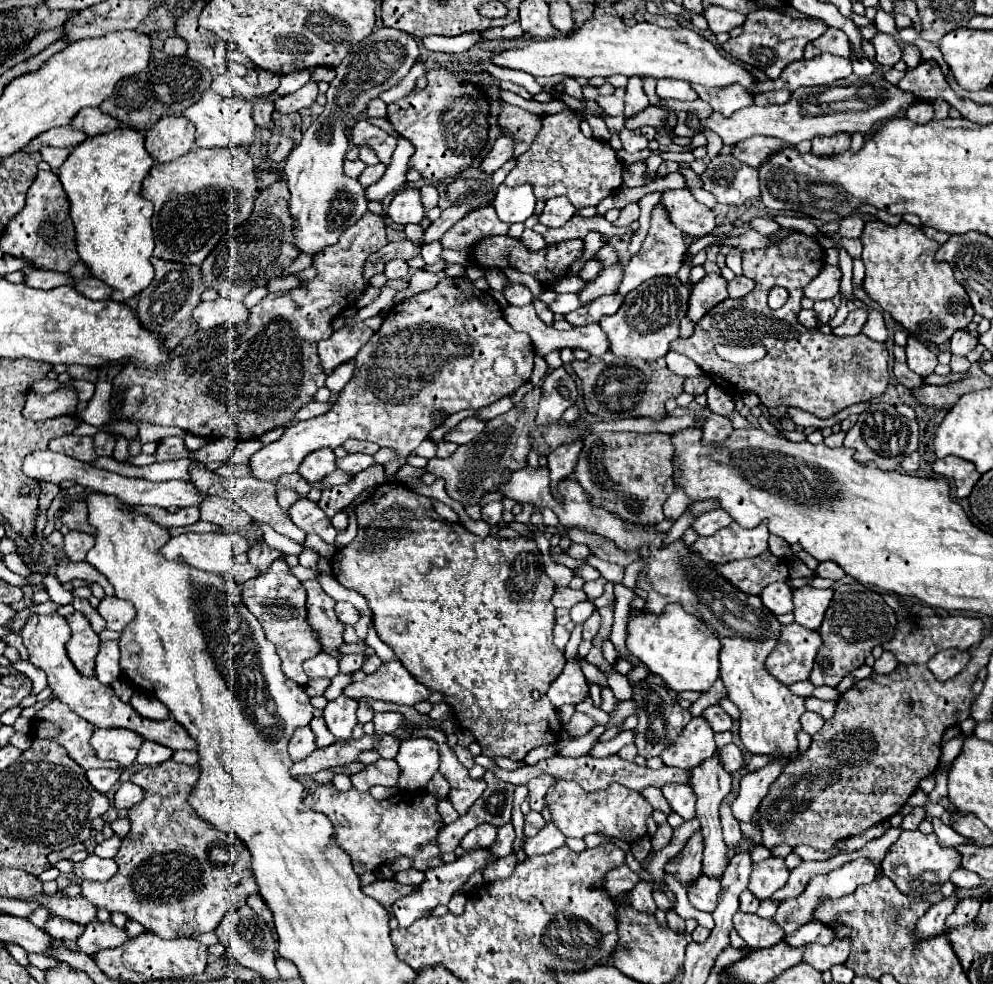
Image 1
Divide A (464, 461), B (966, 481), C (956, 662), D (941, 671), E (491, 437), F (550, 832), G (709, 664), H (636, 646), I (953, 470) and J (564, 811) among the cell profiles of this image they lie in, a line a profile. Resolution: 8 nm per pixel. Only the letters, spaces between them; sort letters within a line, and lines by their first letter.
A E
B I
C D
F
G H
J

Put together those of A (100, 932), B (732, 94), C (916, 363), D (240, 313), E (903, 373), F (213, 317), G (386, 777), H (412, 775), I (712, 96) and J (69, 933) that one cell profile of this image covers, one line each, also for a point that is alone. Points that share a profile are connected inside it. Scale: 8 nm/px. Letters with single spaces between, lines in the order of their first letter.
A
B I
C
D F
E
G
H
J

